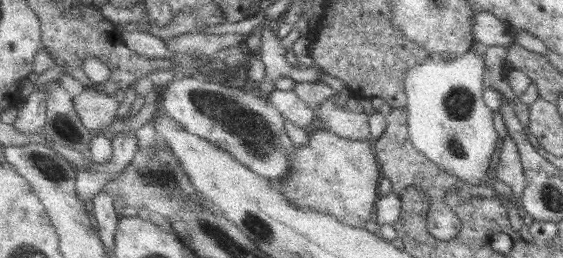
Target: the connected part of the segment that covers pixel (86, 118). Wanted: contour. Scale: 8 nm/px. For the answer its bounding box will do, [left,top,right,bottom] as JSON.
[75,88,121,134]

